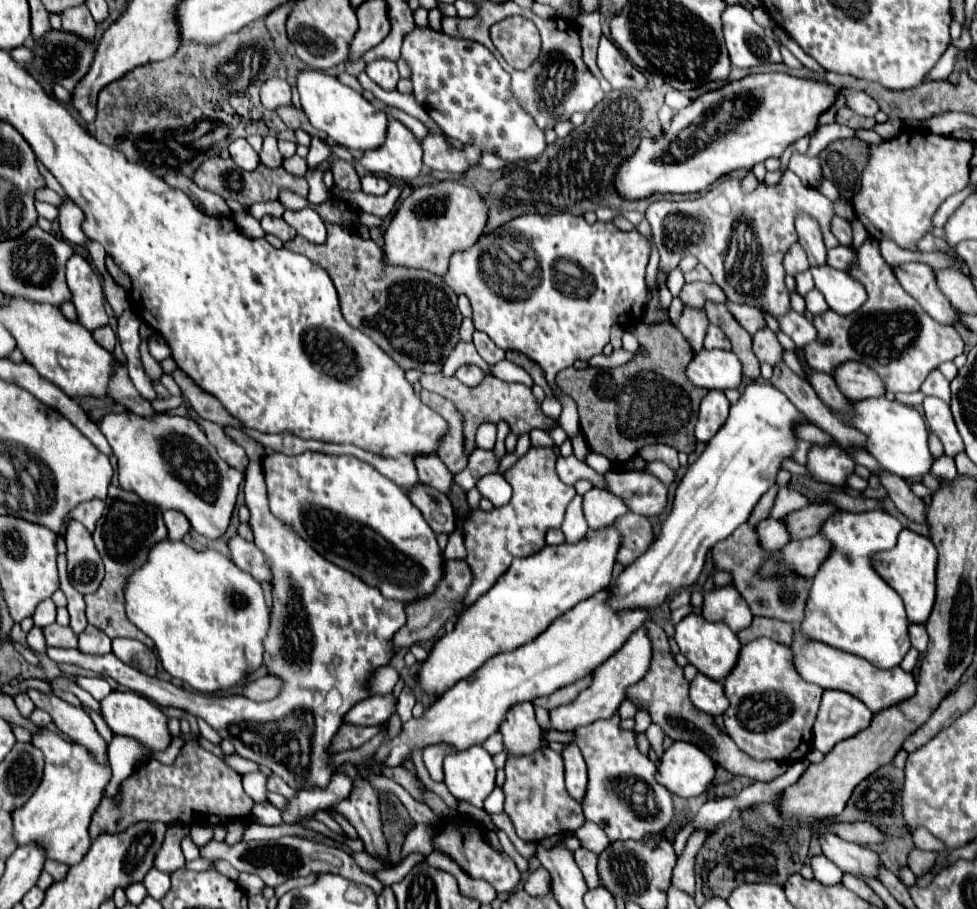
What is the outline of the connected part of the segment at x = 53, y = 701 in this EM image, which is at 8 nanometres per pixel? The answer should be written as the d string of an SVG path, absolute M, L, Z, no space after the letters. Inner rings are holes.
M27 689L27 695L31 697L37 709L43 709L53 717L53 723L65 737L85 745L91 755L97 755L97 761L107 761L107 743L97 733L91 717L81 707L73 707L57 695L43 693L39 689Z

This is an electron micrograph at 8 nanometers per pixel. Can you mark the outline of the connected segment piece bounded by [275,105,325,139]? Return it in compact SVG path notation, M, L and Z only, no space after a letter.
M283 105L283 107L277 107L275 111L277 111L277 115L283 119L283 123L285 123L287 127L291 127L291 129L303 129L303 131L307 131L309 135L317 135L317 137L323 137L323 139L325 139L325 135L323 135L321 131L317 131L317 129L309 123L309 119L305 119L305 113L303 113L301 109L297 109L297 107L293 107L293 105Z

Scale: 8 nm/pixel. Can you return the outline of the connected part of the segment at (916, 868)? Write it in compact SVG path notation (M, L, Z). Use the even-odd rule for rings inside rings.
M914 848L908 856L908 866L915 875L921 876L928 871L924 869L932 867L937 857L937 852Z

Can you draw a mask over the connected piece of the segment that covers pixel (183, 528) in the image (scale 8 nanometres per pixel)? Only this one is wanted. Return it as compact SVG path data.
M163 511L163 519L165 519L165 525L169 529L169 539L183 539L183 535L191 529L187 517L181 513L181 511Z

